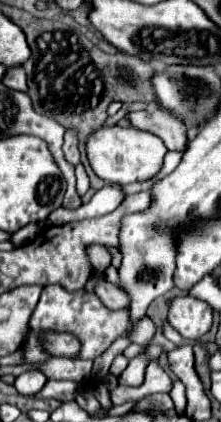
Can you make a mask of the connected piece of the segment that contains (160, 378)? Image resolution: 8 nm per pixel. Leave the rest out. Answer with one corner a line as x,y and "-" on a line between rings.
151,361
147,367
143,385
139,385
137,389
131,389
129,393
117,393
117,389
113,389
111,401
113,405
123,405
127,401
139,401
151,393
169,393
171,387
173,387
173,381
167,377
167,373
157,365
157,361

